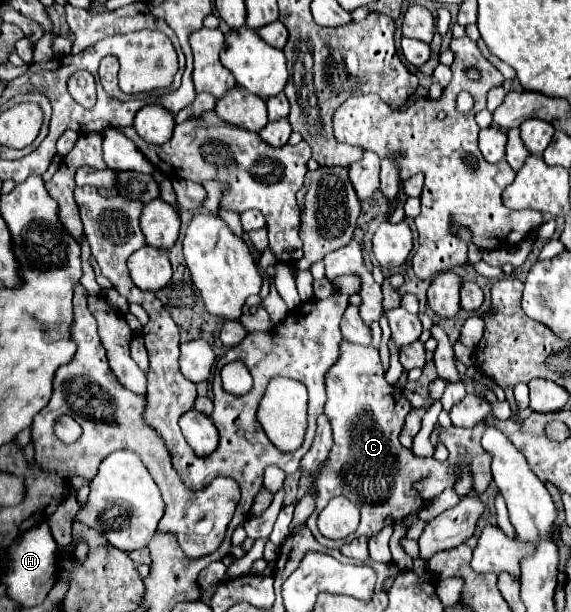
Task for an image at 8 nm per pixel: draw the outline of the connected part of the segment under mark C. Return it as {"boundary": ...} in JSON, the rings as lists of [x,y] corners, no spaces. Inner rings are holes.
{"boundary":[[[342,341],[338,361],[328,369],[325,385],[328,393],[326,415],[334,431],[334,447],[328,455],[328,463],[324,465],[324,469],[316,479],[316,487],[318,487],[316,511],[310,515],[306,523],[306,527],[312,531],[312,535],[320,545],[340,549],[344,543],[352,541],[354,537],[360,535],[372,537],[386,523],[394,521],[392,517],[396,511],[400,513],[404,511],[404,515],[408,515],[410,511],[420,509],[424,503],[434,501],[434,497],[438,497],[446,487],[454,487],[456,479],[450,479],[446,471],[450,465],[460,463],[460,457],[466,457],[466,461],[472,467],[474,491],[478,495],[492,481],[490,455],[486,455],[480,445],[484,423],[478,423],[472,429],[450,427],[440,431],[440,441],[446,445],[450,453],[446,463],[438,463],[434,457],[428,459],[414,457],[410,449],[400,445],[398,435],[402,431],[404,417],[410,413],[412,407],[406,401],[406,397],[384,379],[384,367],[378,349],[360,347],[350,341]],[[336,495],[346,495],[350,501],[354,501],[360,507],[362,513],[362,521],[356,533],[342,541],[324,537],[316,527],[318,513]]]}

